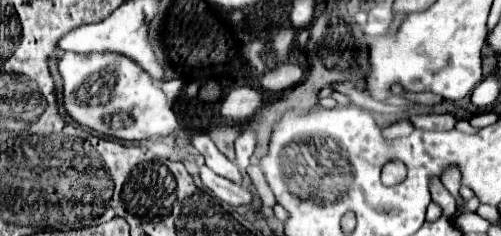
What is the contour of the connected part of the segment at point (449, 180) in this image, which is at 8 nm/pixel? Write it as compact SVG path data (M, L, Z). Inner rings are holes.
M450 170L450 172L442 178L442 184L444 184L452 194L454 194L454 198L458 200L458 204L462 204L462 200L458 198L458 188L460 188L458 178L460 178L460 176L458 176L458 172L456 172L456 170Z

